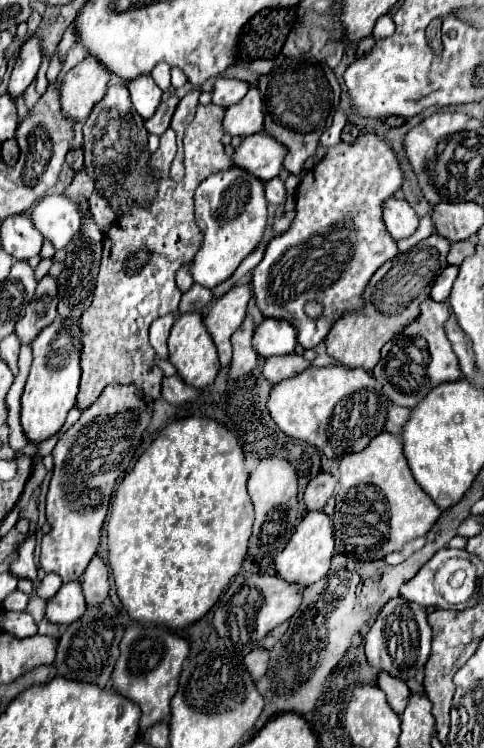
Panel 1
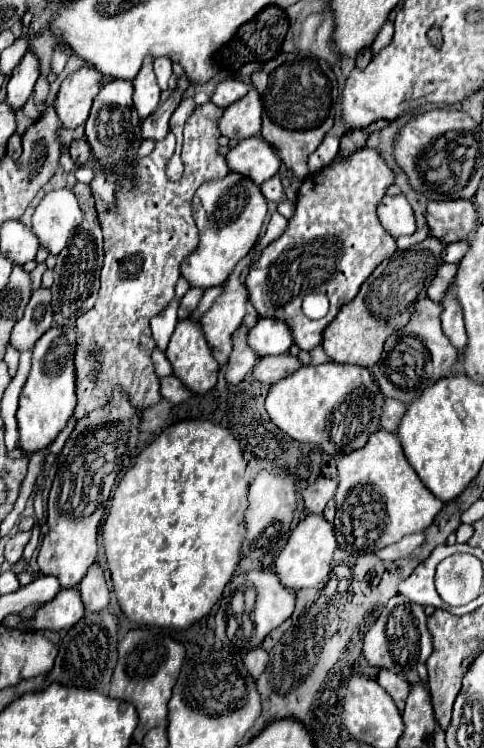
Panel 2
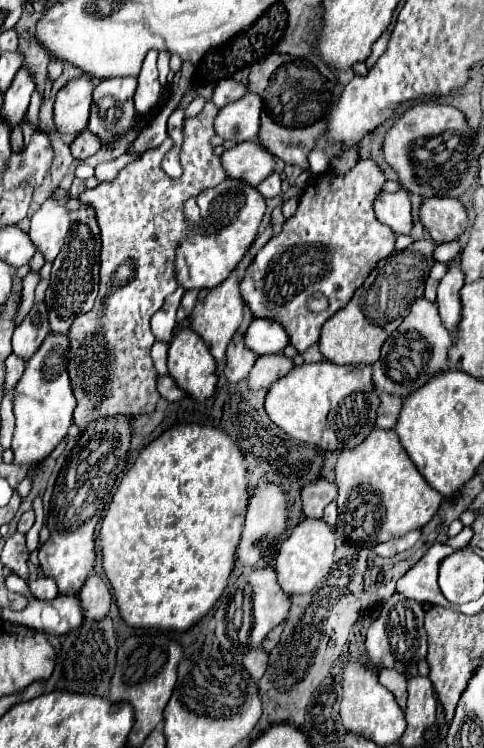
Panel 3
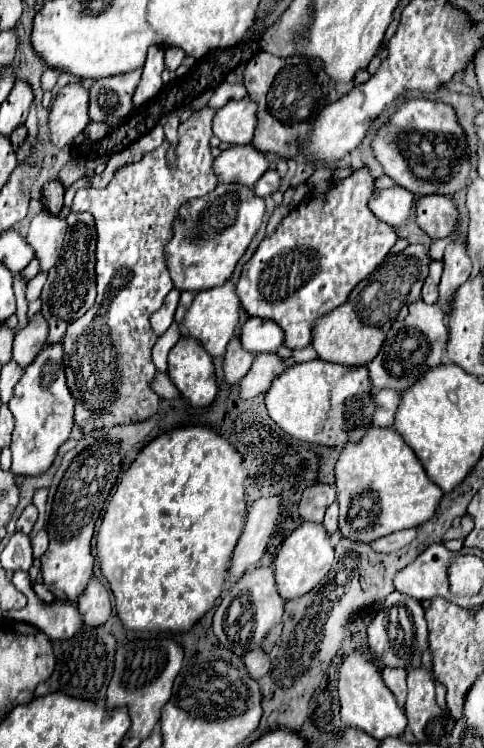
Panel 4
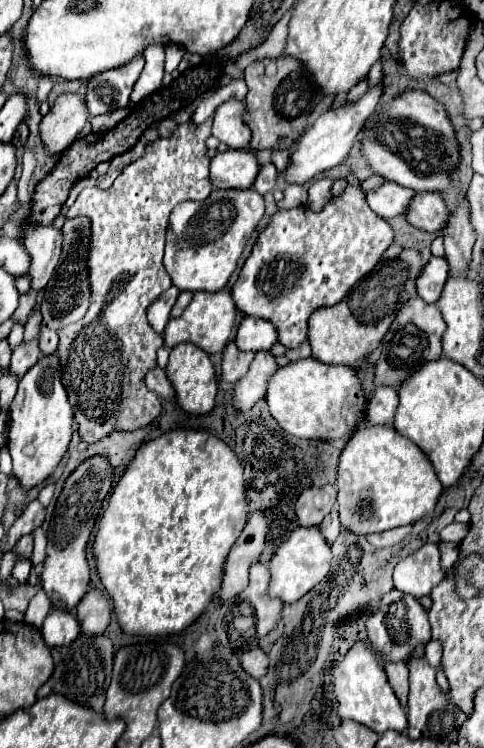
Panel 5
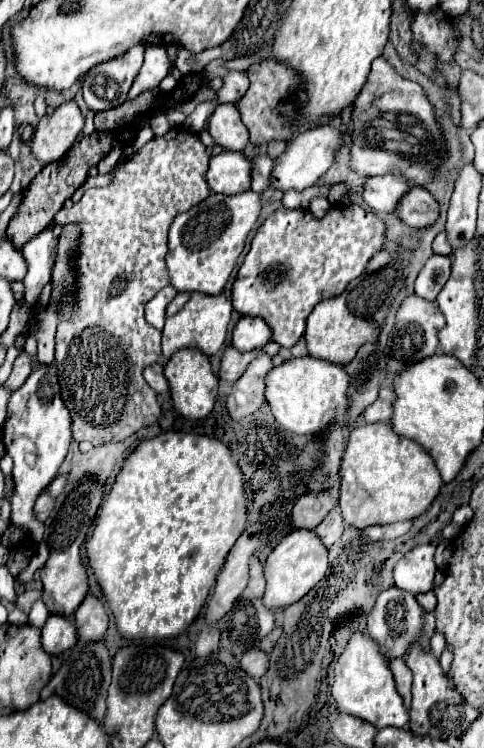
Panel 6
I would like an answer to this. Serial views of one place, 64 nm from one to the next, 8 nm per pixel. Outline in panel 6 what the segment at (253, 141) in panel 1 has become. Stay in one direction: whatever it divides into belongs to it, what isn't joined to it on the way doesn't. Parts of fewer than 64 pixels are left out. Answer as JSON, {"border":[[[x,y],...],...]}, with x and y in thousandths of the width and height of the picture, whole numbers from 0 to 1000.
{"border":[[[459,203],[438,209],[434,227],[426,233],[438,257],[492,259],[517,254],[521,214],[500,203]]]}

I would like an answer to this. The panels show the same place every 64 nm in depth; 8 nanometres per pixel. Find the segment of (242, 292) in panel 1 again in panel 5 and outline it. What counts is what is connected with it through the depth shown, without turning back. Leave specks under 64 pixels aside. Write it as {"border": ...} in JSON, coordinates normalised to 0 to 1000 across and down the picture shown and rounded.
{"border":[[[475,388],[450,390],[405,390],[388,412],[376,417],[372,425],[355,425],[343,436],[343,460],[355,465],[372,457],[397,457],[417,465],[426,473],[459,473],[475,455],[475,444],[488,428],[488,406]]]}

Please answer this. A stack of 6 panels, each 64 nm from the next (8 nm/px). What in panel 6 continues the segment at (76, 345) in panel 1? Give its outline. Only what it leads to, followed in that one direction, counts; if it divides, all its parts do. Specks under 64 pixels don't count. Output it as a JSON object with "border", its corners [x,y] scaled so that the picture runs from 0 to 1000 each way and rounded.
{"border":[[[83,487],[70,497],[54,505],[41,521],[33,521],[17,537],[17,556],[4,575],[4,588],[12,604],[29,615],[29,663],[25,663],[25,701],[41,701],[54,709],[54,722],[66,727],[87,722],[91,701],[70,695],[66,676],[79,660],[107,644],[124,620],[132,618],[145,591],[149,591],[149,559],[145,551],[124,535],[124,516],[116,505],[116,487]]]}

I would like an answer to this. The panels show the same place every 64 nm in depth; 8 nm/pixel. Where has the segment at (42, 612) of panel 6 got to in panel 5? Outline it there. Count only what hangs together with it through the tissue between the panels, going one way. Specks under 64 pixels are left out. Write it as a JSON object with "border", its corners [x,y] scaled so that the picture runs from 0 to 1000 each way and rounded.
{"border":[[[83,786],[83,789],[74,791],[74,797],[66,799],[66,805],[62,805],[62,829],[58,829],[58,832],[83,840],[95,818],[99,818],[103,813],[107,813],[107,805],[99,802],[95,791]]]}

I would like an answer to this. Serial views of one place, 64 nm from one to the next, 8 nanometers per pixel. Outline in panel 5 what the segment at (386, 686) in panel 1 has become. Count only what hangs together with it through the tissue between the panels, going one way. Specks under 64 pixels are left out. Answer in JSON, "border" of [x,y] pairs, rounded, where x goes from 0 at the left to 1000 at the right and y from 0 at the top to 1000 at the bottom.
{"border":[[[806,885],[798,888],[798,904],[802,912],[818,928],[818,933],[826,936],[831,944],[839,944],[843,936],[843,890],[835,885]]]}

